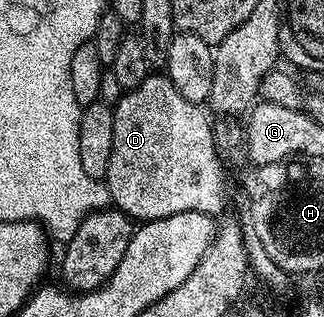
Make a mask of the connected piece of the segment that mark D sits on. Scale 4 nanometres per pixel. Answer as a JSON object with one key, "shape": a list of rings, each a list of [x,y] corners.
{"shape":[[[148,75],[145,83],[141,83],[141,87],[126,90],[123,98],[113,108],[115,110],[113,115],[113,155],[109,155],[109,171],[105,178],[107,189],[111,193],[111,205],[139,223],[165,219],[169,215],[177,215],[185,211],[218,214],[218,209],[223,205],[223,196],[227,193],[227,181],[223,178],[223,165],[219,162],[221,149],[215,144],[215,126],[212,118],[207,118],[208,110],[198,101],[185,99],[185,95],[181,95],[181,91],[177,91],[171,78],[166,75]]]}

